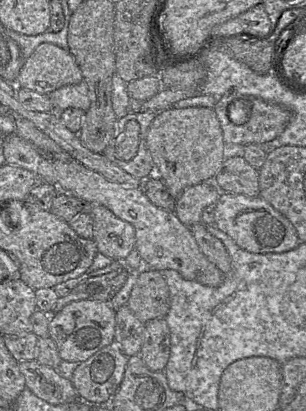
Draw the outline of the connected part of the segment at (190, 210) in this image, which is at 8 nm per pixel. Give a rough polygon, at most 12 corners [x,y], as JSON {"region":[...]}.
{"region":[[214,178],[186,188],[175,215],[186,226],[201,222],[203,209],[222,191]]}

